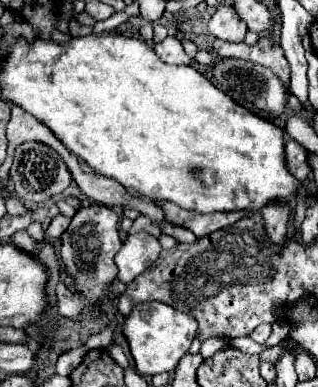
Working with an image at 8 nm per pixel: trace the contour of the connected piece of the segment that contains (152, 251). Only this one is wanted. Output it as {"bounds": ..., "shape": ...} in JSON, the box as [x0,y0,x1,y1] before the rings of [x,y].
{"bounds":[115,233,161,283],"shape":[[[137,233],[129,235],[121,247],[121,251],[115,255],[115,265],[119,269],[117,279],[121,283],[131,283],[137,275],[141,275],[149,265],[159,257],[161,245],[157,237],[149,233]]]}

